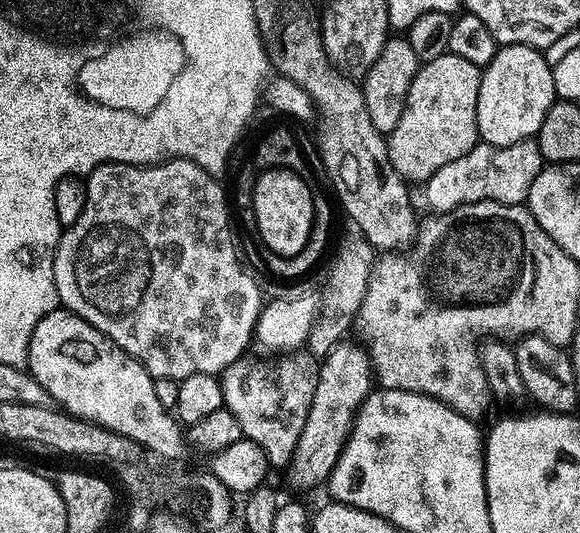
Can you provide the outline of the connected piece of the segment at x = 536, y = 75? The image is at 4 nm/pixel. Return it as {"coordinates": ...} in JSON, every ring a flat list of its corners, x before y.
{"coordinates":[[504,44,482,69,477,94,477,126,484,144,506,146,524,139,523,127,531,112,531,99,540,100,543,106,553,100,555,87,552,65,542,51,529,44]]}

